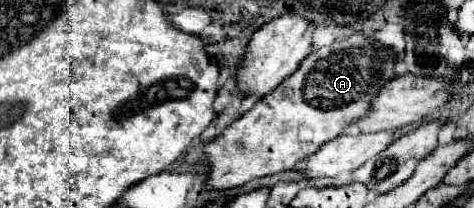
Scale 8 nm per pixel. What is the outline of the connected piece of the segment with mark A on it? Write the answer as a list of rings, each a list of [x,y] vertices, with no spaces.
[[[362,31],[308,55],[296,73],[206,145],[204,151],[212,165],[206,187],[228,189],[254,177],[294,169],[370,111],[370,101],[378,95],[378,89],[396,77],[396,63],[398,57],[390,47],[368,39]]]

